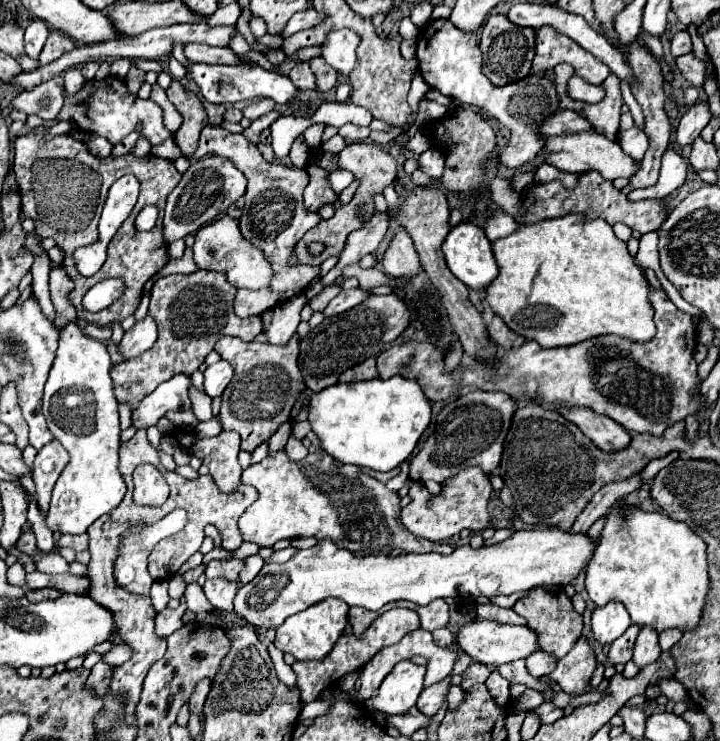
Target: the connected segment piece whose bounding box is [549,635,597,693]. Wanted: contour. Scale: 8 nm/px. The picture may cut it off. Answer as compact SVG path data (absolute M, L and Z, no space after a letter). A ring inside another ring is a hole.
M581 635L573 649L561 661L557 661L557 667L551 671L549 679L557 681L565 693L583 693L595 663L595 647Z

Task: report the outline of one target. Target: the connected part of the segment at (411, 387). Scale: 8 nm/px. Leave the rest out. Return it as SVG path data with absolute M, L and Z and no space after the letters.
M401 375L391 379L335 383L325 391L313 393L309 399L309 423L321 441L321 449L341 463L375 471L391 471L403 463L427 429L429 417L429 399L423 395L417 381Z

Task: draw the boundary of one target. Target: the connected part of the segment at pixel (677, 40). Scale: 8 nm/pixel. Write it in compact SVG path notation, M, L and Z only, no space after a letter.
M679 31L673 39L671 39L671 53L673 57L679 57L683 53L691 51L691 37L687 31Z

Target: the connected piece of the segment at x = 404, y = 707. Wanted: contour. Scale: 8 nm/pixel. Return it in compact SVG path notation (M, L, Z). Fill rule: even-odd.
M399 661L391 673L383 679L379 687L379 695L365 701L367 707L375 707L385 715L407 713L415 703L419 693L423 691L425 667L415 665L413 661Z

